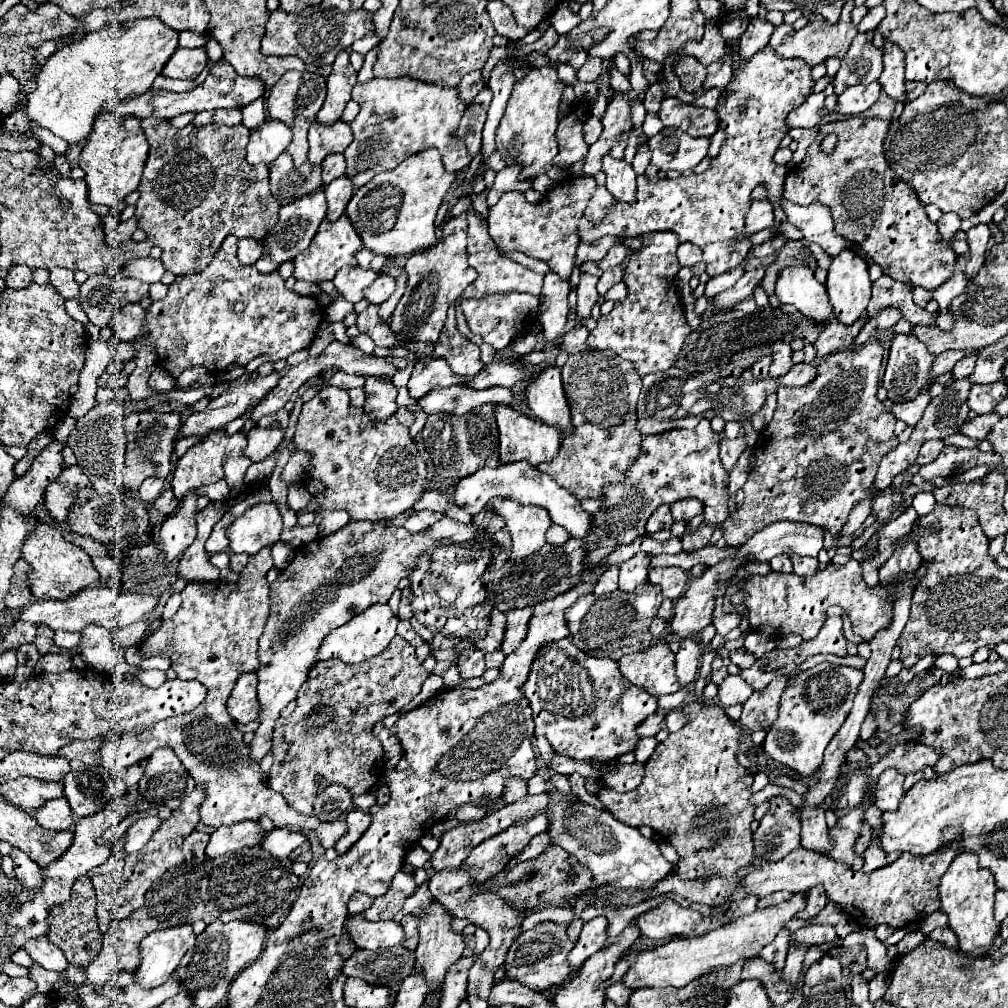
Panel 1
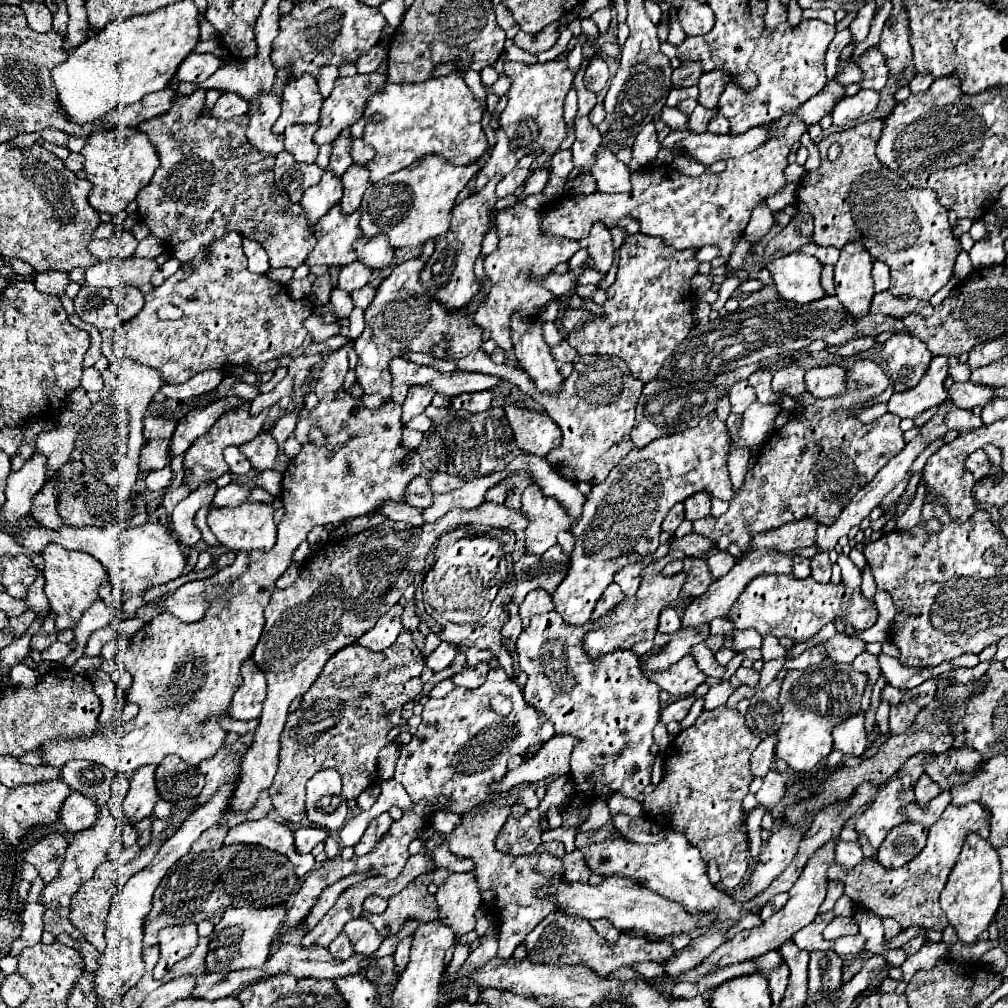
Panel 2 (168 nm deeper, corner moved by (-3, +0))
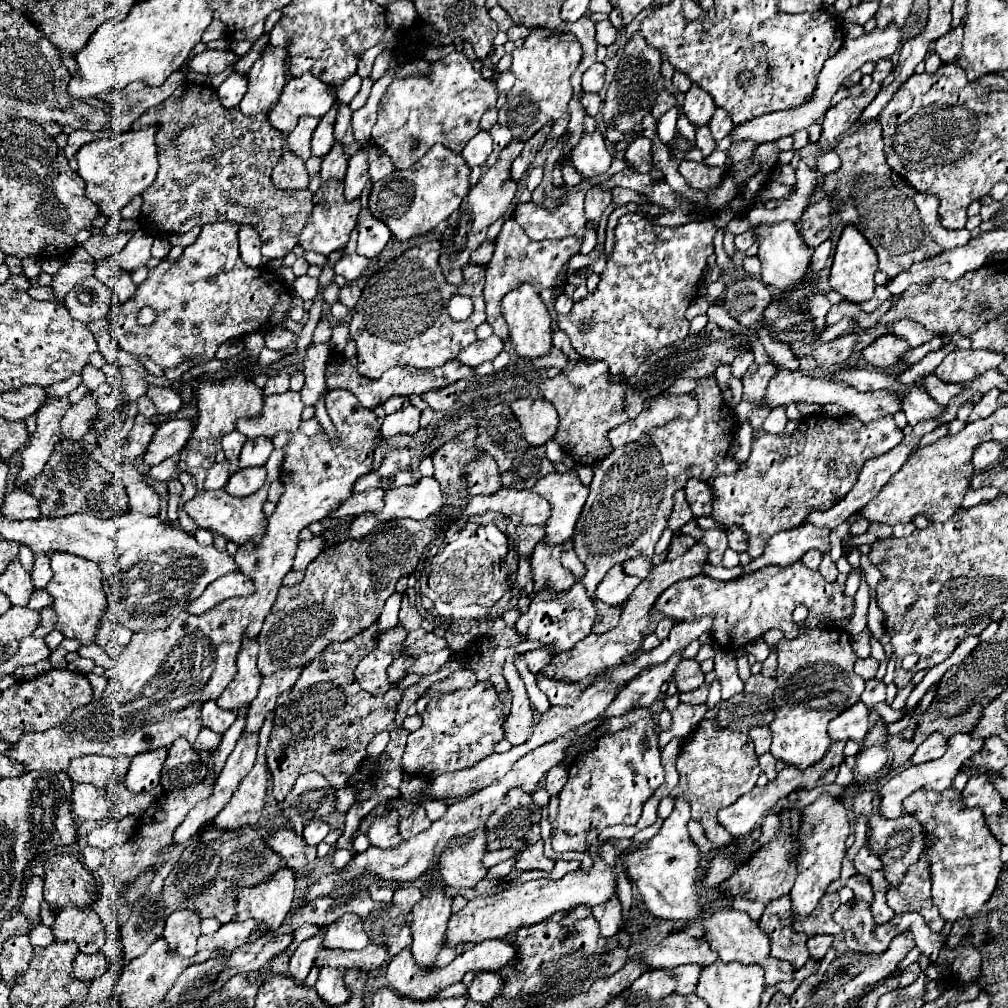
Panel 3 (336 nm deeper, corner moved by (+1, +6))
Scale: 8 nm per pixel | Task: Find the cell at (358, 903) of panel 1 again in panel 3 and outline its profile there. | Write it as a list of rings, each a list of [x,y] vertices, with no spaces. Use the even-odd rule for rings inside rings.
[[[372,883],[372,885],[368,887],[368,893],[370,893],[372,899],[384,901],[384,903],[392,901],[392,895],[394,895],[394,891],[392,891],[388,885],[378,885],[378,883]]]

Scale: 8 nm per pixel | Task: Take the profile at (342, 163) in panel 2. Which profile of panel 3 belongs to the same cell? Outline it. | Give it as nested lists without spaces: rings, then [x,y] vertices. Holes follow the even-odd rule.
[[[336,103],[338,105],[338,117],[334,123],[334,137],[336,141],[344,143],[344,149],[348,151],[348,155],[354,155],[354,151],[360,147],[358,143],[352,143],[352,125],[350,125],[350,117],[352,117],[352,109],[344,103]]]

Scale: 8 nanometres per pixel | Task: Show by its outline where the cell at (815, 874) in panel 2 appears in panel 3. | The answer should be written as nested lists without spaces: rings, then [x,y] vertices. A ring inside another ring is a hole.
[[[822,793],[812,805],[802,811],[802,825],[800,825],[800,849],[796,859],[798,877],[790,891],[792,899],[792,915],[808,915],[818,905],[820,897],[826,893],[826,887],[840,875],[840,863],[846,853],[846,839],[852,833],[850,817],[844,803],[830,793]]]

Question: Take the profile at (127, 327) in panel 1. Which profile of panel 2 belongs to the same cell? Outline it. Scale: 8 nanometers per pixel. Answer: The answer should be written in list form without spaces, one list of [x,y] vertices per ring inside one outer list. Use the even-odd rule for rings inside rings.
[[[128,287],[120,305],[120,319],[130,321],[142,311],[142,307],[144,307],[144,295],[136,287]]]

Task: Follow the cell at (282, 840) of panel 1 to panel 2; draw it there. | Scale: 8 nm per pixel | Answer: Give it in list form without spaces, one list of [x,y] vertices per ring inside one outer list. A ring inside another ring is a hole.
[[[302,827],[294,831],[294,847],[296,853],[310,853],[314,845],[322,843],[328,837],[326,829],[314,829],[314,827]]]

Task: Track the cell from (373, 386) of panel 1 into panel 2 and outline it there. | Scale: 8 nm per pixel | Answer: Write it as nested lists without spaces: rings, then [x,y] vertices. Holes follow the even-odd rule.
[[[410,259],[410,261],[396,265],[394,271],[380,283],[372,305],[364,313],[366,315],[366,329],[354,341],[354,345],[356,345],[354,349],[356,349],[356,355],[358,355],[358,365],[356,365],[354,371],[356,371],[356,377],[358,377],[358,385],[364,389],[366,395],[380,395],[384,399],[392,397],[392,375],[388,371],[388,363],[390,363],[390,359],[398,357],[398,351],[402,351],[402,349],[430,353],[432,345],[448,339],[450,341],[450,357],[460,359],[460,357],[468,355],[470,351],[480,349],[480,345],[482,345],[482,337],[480,337],[482,329],[478,325],[474,325],[472,319],[464,317],[464,309],[462,309],[462,313],[448,315],[448,311],[444,307],[436,305],[436,301],[430,301],[430,297],[424,293],[424,287],[418,281],[422,267],[424,267],[424,263],[420,259]]]

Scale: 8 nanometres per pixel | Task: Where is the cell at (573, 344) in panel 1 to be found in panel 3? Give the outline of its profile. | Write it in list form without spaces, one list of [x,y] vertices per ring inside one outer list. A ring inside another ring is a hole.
[[[550,347],[550,351],[540,357],[540,359],[534,359],[532,361],[532,371],[544,371],[544,369],[550,369],[550,367],[558,367],[558,369],[564,369],[568,365],[568,359],[566,355],[556,349],[556,347]]]

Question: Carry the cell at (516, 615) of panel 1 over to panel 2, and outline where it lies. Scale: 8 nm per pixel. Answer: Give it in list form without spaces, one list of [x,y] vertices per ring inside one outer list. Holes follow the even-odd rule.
[[[542,589],[542,591],[530,591],[530,593],[526,595],[526,599],[522,601],[522,605],[520,605],[522,629],[528,627],[532,615],[548,613],[548,611],[552,611],[552,599],[550,599],[550,595],[546,595],[544,589]]]

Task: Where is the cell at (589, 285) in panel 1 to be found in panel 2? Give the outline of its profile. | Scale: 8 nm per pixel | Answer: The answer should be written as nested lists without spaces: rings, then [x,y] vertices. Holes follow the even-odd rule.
[[[592,225],[588,235],[588,253],[592,259],[592,269],[598,273],[606,273],[614,261],[614,245],[610,231],[604,225]]]

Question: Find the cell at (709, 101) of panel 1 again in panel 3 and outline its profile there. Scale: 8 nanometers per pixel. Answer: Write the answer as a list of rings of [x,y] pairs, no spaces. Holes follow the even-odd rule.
[[[696,127],[696,147],[702,151],[704,159],[716,149],[716,139],[712,137],[708,127]]]

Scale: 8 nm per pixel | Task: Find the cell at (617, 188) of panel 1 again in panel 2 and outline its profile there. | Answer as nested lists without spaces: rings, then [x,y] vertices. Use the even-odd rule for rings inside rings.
[[[600,147],[596,153],[596,165],[592,167],[592,175],[598,183],[598,191],[602,193],[630,193],[630,169],[618,161],[618,157],[610,151]]]

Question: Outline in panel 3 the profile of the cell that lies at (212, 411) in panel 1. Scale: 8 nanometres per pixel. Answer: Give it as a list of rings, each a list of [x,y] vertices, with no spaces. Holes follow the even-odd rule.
[[[170,419],[166,423],[160,423],[158,431],[154,433],[146,453],[144,453],[144,465],[154,467],[162,463],[164,459],[176,455],[186,445],[188,437],[192,433],[192,421],[190,419]]]

